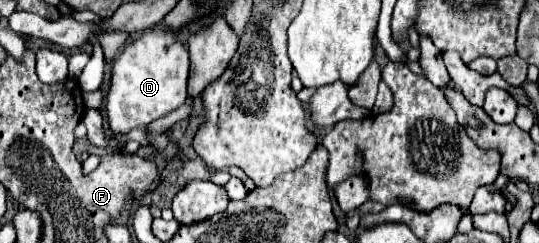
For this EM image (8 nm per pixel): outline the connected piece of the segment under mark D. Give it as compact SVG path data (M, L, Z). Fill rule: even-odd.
M153 28L131 40L113 60L109 90L103 98L103 108L111 130L107 146L123 146L125 140L117 140L119 134L127 134L131 128L141 124L151 124L153 120L159 120L185 104L189 72L189 54L177 34Z

